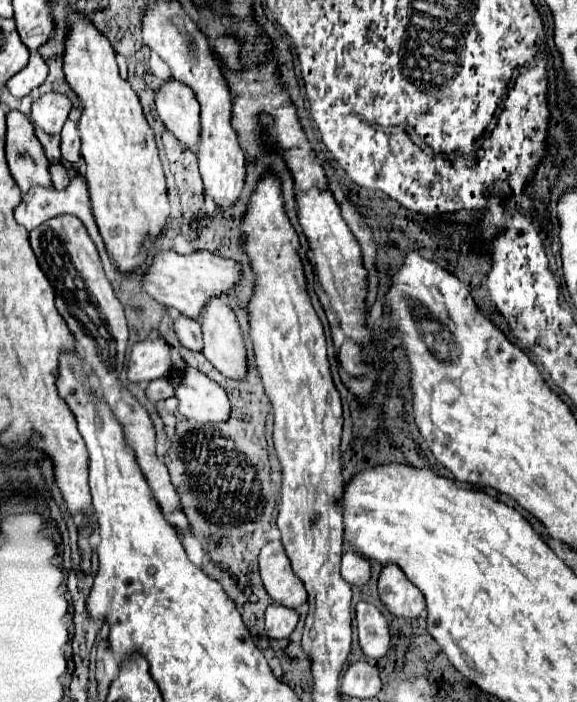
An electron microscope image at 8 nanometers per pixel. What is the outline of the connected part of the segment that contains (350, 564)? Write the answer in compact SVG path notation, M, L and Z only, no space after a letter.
M345 551L343 561L341 561L341 577L349 585L365 585L371 577L369 561L355 551Z

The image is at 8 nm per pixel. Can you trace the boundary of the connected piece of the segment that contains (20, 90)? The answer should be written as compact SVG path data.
M33 53L29 65L7 81L7 89L15 97L25 97L33 93L45 81L45 77L47 77L47 65L39 53Z

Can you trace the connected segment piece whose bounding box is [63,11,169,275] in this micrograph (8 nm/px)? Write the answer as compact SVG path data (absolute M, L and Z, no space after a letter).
M73 11L69 15L69 19L73 21L73 27L71 27L71 31L67 35L67 43L65 43L63 71L65 71L69 87L77 93L77 97L81 99L81 103L85 107L83 117L79 121L79 133L81 133L81 157L85 161L85 181L89 187L93 217L95 217L95 223L97 223L99 233L103 237L103 243L107 247L107 253L113 257L117 269L121 273L129 275L139 267L137 255L143 249L145 237L159 237L163 233L163 227L165 227L165 221L169 215L167 183L163 181L165 173L163 173L163 165L159 161L153 131L147 125L139 97L131 89L131 85L119 77L115 51L111 49L109 41L91 25L87 15Z

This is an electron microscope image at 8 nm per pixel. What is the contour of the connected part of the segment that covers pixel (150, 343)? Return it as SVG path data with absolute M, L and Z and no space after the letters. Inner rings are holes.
M165 337L157 339L143 339L133 345L131 363L127 369L129 381L153 381L161 377L169 377L173 371L171 361L171 345Z

